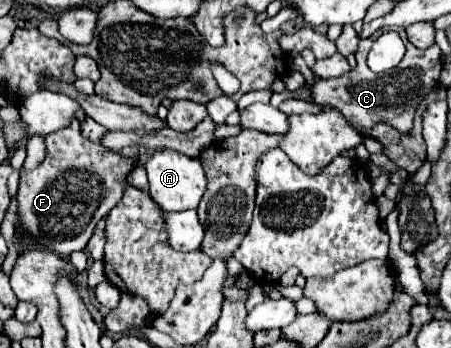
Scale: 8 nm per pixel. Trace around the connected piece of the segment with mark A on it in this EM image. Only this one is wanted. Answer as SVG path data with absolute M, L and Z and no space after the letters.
M156 151L144 165L148 173L148 193L156 205L160 205L162 211L184 211L184 209L196 209L200 203L200 197L204 195L206 187L206 175L202 171L202 165L198 159L186 157L178 151Z

